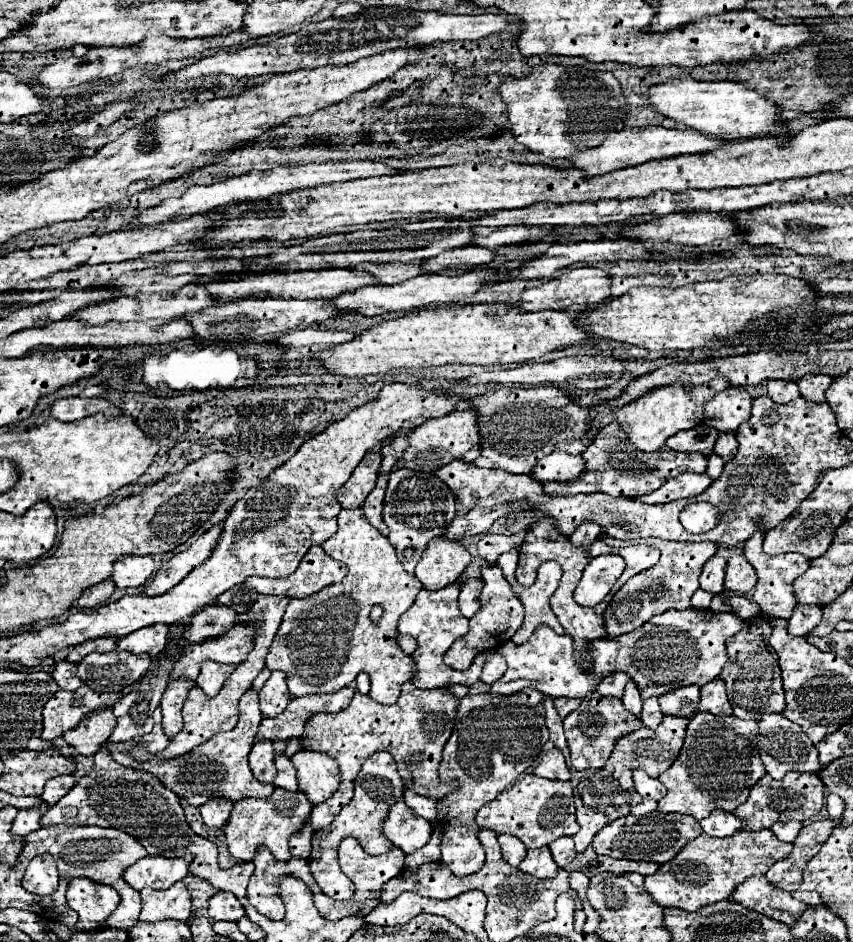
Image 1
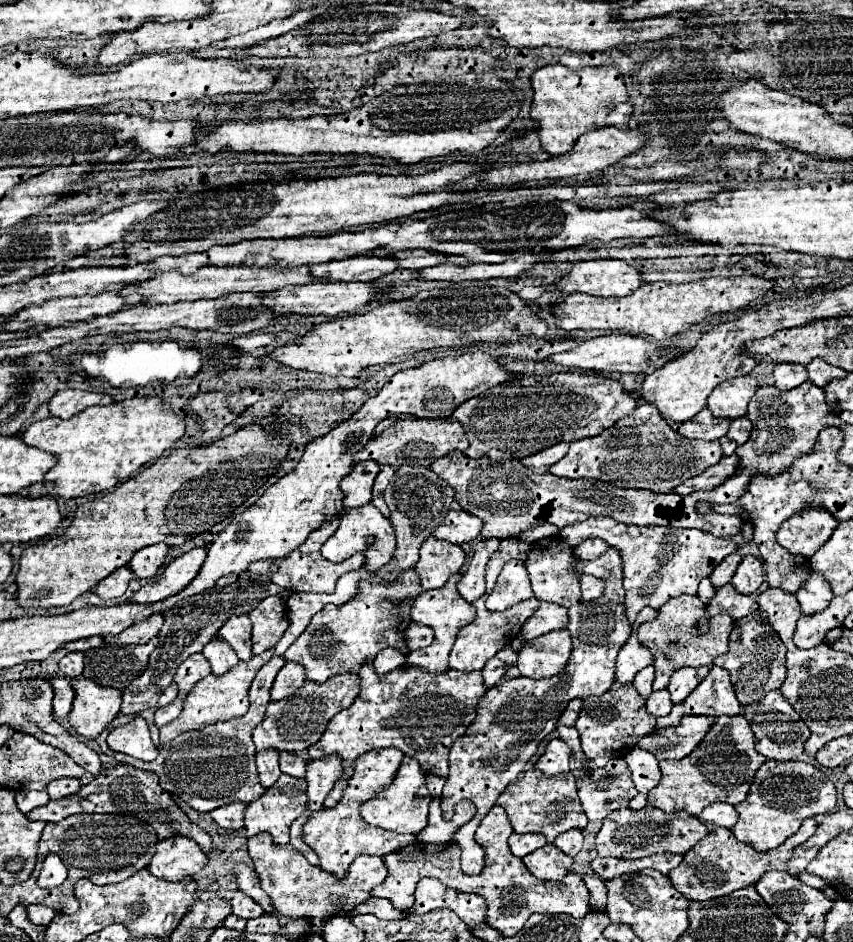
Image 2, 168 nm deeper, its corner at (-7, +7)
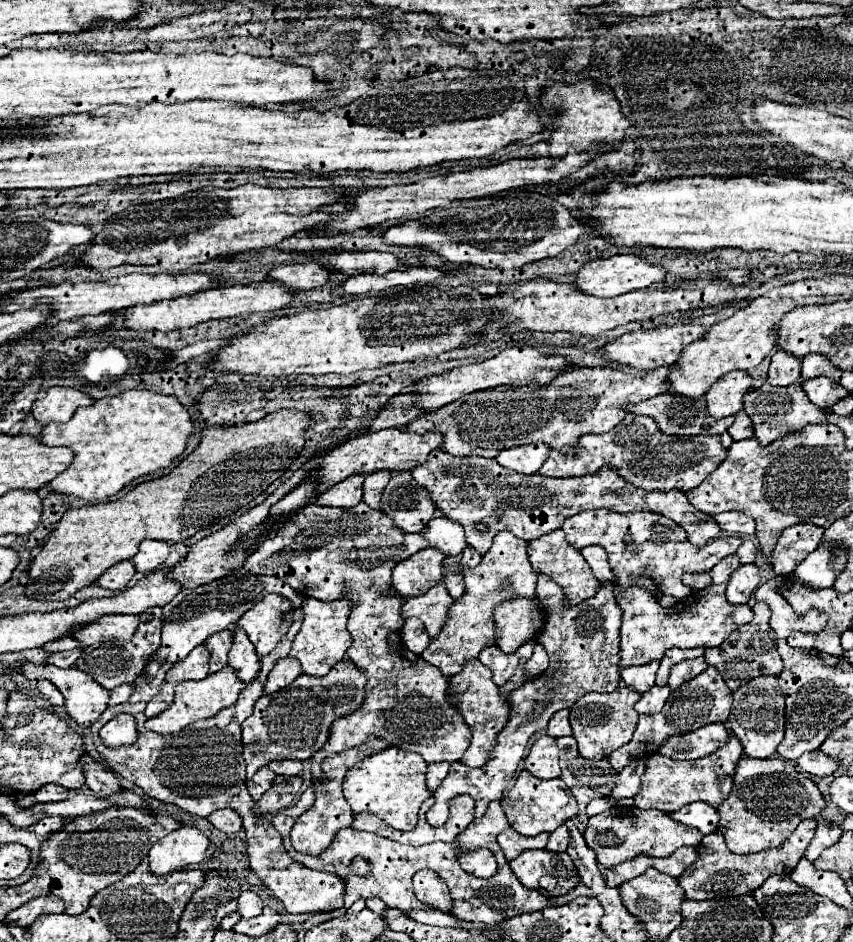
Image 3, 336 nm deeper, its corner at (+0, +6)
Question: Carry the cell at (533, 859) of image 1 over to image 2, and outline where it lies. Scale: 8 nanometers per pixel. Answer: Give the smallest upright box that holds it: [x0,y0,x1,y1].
[523,843,573,881]

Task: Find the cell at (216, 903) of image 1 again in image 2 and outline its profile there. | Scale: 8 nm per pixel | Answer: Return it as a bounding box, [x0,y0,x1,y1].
[229,891,263,919]

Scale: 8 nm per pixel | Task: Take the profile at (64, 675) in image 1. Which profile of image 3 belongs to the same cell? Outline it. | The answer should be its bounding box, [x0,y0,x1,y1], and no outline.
[48,648,80,668]

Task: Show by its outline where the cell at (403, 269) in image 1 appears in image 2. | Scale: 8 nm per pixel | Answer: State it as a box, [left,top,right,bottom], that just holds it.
[311,255,401,281]

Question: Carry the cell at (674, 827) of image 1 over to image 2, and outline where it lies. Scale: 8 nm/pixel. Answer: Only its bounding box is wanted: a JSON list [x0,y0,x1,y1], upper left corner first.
[597,805,709,859]

